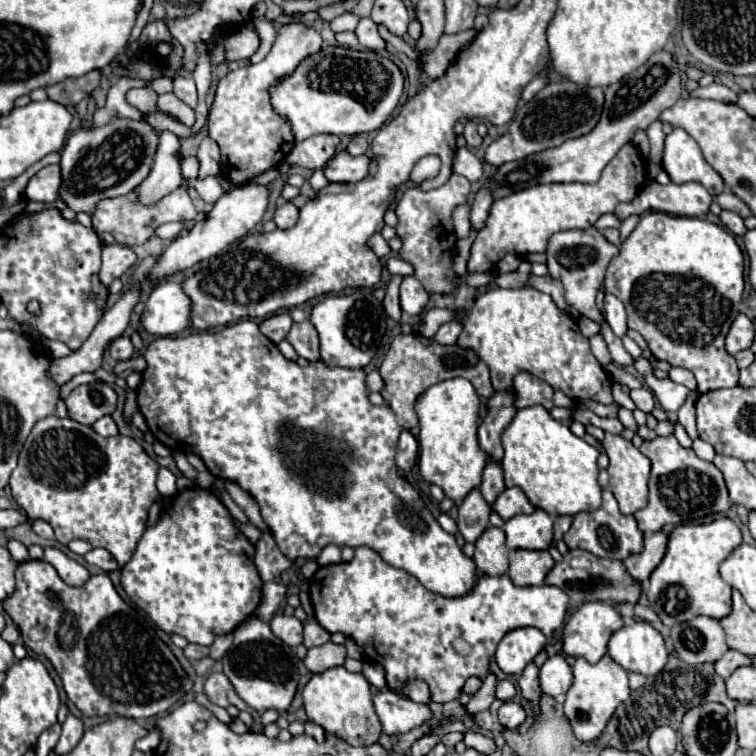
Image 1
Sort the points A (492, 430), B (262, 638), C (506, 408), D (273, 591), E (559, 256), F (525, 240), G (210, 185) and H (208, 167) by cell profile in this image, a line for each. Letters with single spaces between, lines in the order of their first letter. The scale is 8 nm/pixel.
A C
B
D
E
F
G
H

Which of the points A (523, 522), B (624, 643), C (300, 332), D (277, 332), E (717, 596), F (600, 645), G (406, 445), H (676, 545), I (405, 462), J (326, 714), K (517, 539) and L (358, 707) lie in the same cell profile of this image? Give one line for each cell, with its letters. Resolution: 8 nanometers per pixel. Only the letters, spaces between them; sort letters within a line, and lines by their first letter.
A K
B
C
D
E H
F
G I
J L

